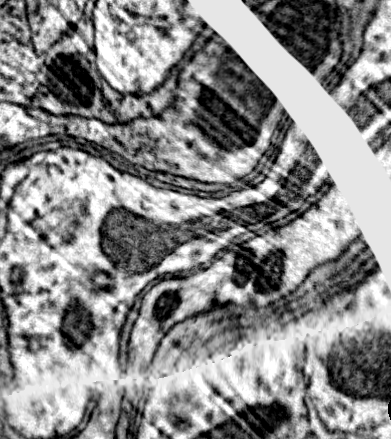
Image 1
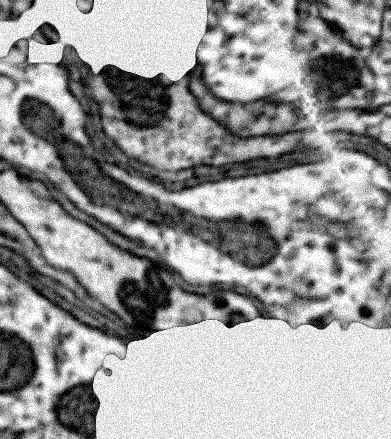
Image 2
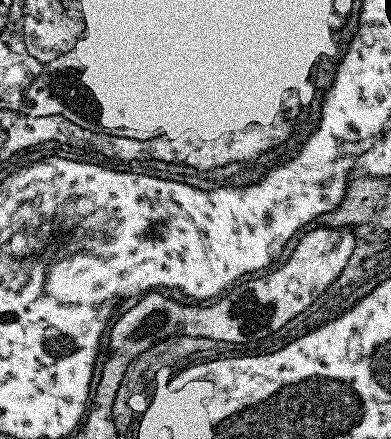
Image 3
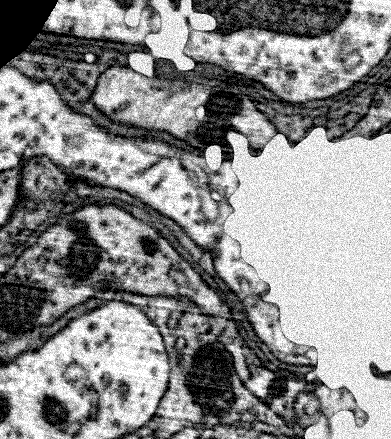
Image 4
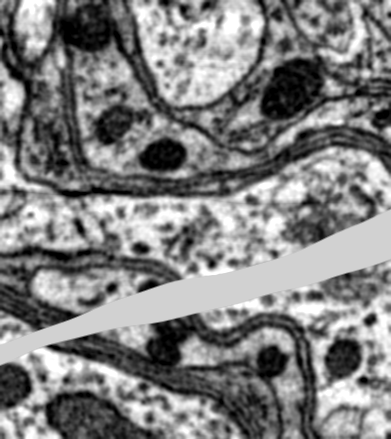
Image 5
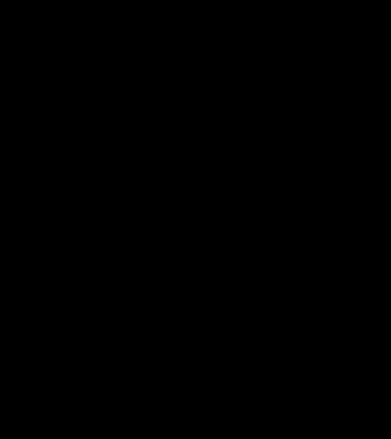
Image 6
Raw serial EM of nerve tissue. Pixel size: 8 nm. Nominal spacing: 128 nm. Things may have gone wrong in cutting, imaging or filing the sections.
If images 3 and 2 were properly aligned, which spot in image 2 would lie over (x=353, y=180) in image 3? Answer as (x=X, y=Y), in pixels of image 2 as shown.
(x=45, y=182)

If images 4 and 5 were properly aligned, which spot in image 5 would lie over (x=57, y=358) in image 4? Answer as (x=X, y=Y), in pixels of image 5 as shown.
(x=163, y=13)

